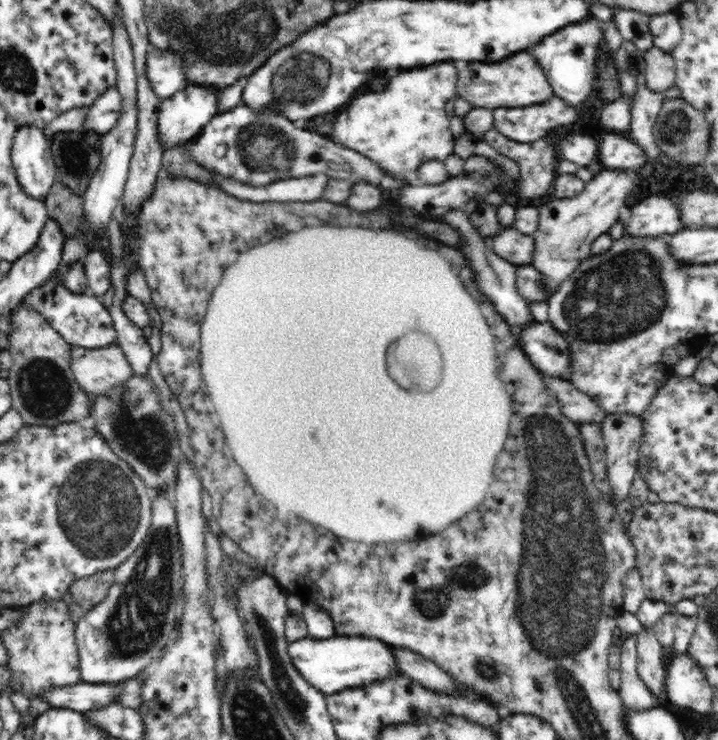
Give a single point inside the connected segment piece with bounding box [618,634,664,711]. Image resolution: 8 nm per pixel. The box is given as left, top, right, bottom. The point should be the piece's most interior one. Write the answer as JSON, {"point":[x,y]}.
{"point":[636,696]}

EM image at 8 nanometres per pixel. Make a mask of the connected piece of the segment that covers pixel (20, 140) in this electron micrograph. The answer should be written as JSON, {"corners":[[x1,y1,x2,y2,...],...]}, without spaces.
{"corners":[[24,124,14,134,11,148,13,169,22,190,44,200,55,183,56,168,43,129]]}

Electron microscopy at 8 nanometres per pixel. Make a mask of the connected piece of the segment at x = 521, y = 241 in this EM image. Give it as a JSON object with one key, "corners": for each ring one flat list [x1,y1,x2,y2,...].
{"corners":[[504,227,489,240,496,255,514,265,530,265,534,257,534,236,524,235,513,227]]}

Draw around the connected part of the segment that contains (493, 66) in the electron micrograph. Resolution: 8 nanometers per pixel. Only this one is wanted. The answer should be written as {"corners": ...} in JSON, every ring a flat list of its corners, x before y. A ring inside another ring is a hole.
{"corners":[[529,51,518,52,512,58,500,62,462,62,458,63,457,83,458,96,478,108,518,108,546,102,555,96,552,85]]}

